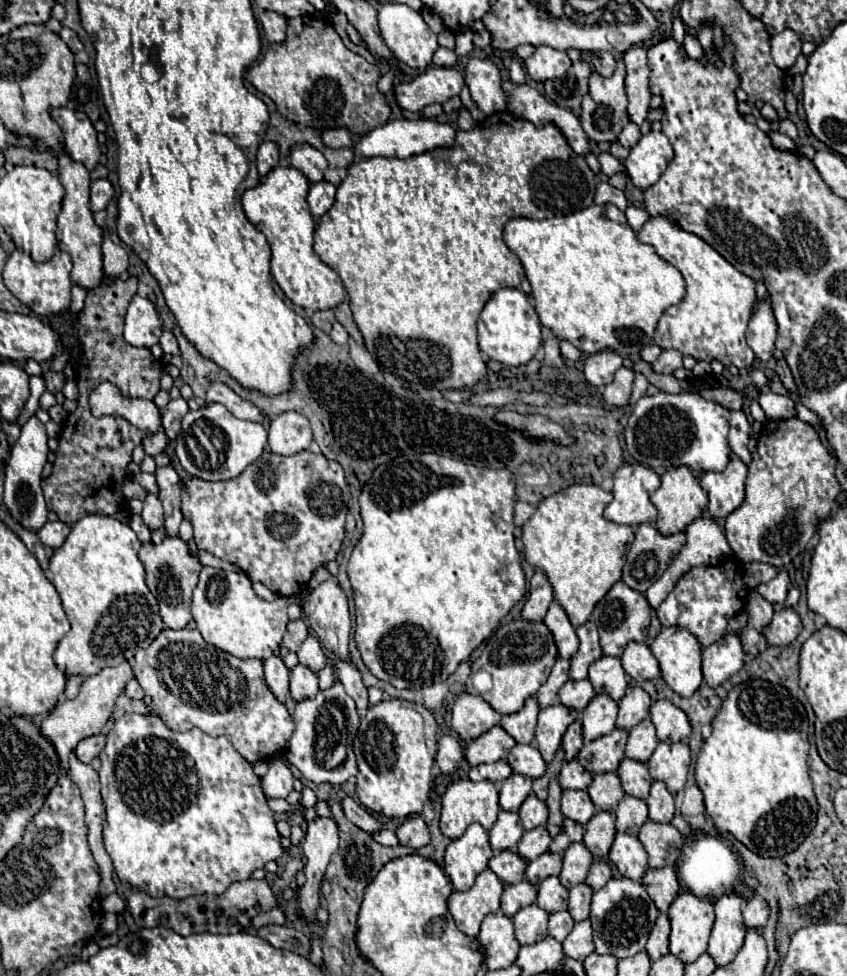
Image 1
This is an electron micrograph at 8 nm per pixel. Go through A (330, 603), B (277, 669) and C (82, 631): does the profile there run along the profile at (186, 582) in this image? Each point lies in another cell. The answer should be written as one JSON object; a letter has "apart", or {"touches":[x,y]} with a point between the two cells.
{"A":"apart","B":"apart","C":{"touches":[148,587]}}

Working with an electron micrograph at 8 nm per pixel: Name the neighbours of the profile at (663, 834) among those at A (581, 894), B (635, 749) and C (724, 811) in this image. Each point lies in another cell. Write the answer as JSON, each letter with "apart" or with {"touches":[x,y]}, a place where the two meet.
{"A":"apart","B":"apart","C":"apart"}

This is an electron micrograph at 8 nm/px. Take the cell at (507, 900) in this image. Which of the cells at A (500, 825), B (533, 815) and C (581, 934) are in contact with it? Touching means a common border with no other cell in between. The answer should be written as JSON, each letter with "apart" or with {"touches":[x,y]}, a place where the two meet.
{"A":"apart","B":"apart","C":"apart"}

